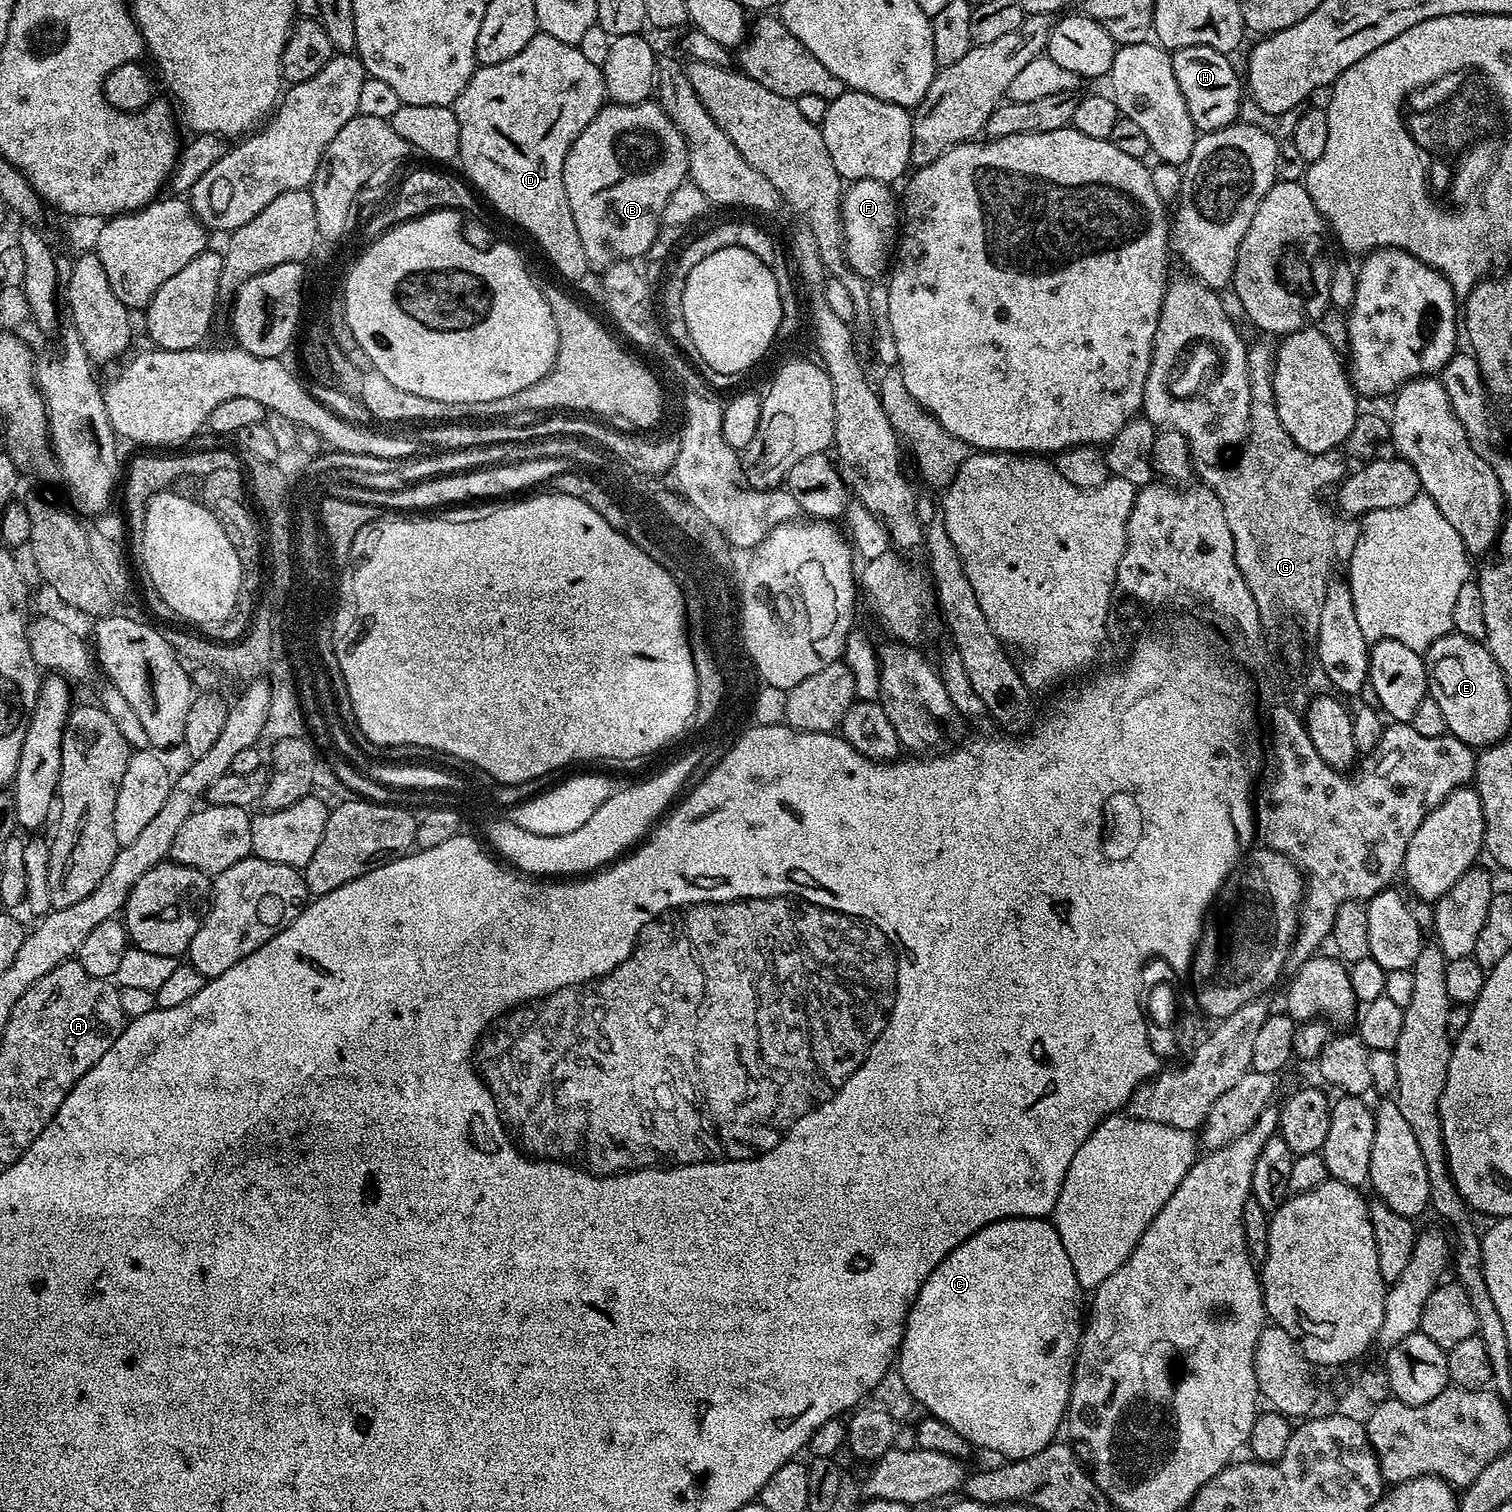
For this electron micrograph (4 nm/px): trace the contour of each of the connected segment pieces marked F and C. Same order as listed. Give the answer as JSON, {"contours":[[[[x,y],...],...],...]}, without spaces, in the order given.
{"contours":[[[[853,180],[843,189],[841,226],[844,232],[844,254],[849,267],[867,282],[879,281],[889,271],[902,228],[898,196],[889,185],[877,180]]],[[[1016,1216],[1012,1220],[999,1220],[993,1224],[987,1224],[984,1228],[979,1228],[973,1236],[966,1238],[966,1242],[959,1244],[958,1247],[955,1248],[945,1260],[941,1260],[940,1265],[924,1279],[916,1295],[916,1301],[912,1303],[912,1308],[908,1311],[908,1319],[904,1321],[904,1337],[900,1343],[900,1350],[898,1353],[898,1369],[915,1403],[919,1405],[920,1408],[924,1407],[925,1409],[923,1411],[927,1413],[927,1415],[938,1418],[942,1422],[946,1422],[946,1426],[954,1426],[954,1430],[958,1430],[958,1434],[962,1434],[962,1438],[969,1440],[977,1449],[985,1448],[988,1452],[997,1452],[1000,1458],[1021,1460],[1030,1454],[1038,1454],[1038,1450],[1042,1450],[1046,1445],[1053,1443],[1053,1441],[1057,1439],[1056,1431],[1062,1428],[1062,1425],[1065,1423],[1068,1410],[1068,1399],[1072,1397],[1072,1372],[1076,1369],[1076,1354],[1080,1350],[1080,1337],[1083,1333],[1085,1323],[1086,1296],[1078,1282],[1078,1274],[1074,1274],[1074,1266],[1070,1266],[1070,1258],[1066,1255],[1066,1250],[1062,1247],[1062,1238],[1058,1238],[1056,1225],[1049,1222],[1047,1219],[1037,1218],[1035,1216]]]]}

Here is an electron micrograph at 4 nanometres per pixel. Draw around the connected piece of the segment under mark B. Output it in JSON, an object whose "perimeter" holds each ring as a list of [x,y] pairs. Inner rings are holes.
{"perimeter":[[[649,98],[640,104],[605,103],[600,112],[594,114],[594,118],[590,118],[586,130],[582,130],[582,134],[578,134],[578,138],[574,138],[564,163],[566,198],[570,202],[570,214],[574,214],[574,226],[578,226],[578,238],[582,238],[582,250],[586,250],[589,269],[596,270],[597,268],[597,270],[603,270],[620,260],[635,261],[637,259],[636,256],[646,255],[651,250],[652,243],[655,242],[660,228],[662,229],[664,207],[666,202],[670,202],[670,194],[674,194],[674,190],[678,190],[678,186],[685,183],[688,179],[688,147],[684,141],[684,136],[678,130],[678,126],[674,126],[674,122],[668,117],[666,110],[659,102]]]}

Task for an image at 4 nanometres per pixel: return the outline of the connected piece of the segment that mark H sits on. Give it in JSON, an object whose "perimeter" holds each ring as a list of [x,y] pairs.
{"perimeter":[[[1186,46],[1177,48],[1171,53],[1174,66],[1174,78],[1178,78],[1178,86],[1182,90],[1182,98],[1186,98],[1186,110],[1190,110],[1190,118],[1194,126],[1201,132],[1213,132],[1233,123],[1240,115],[1242,99],[1242,80],[1236,77],[1232,64],[1225,53],[1214,50],[1210,46]]]}

